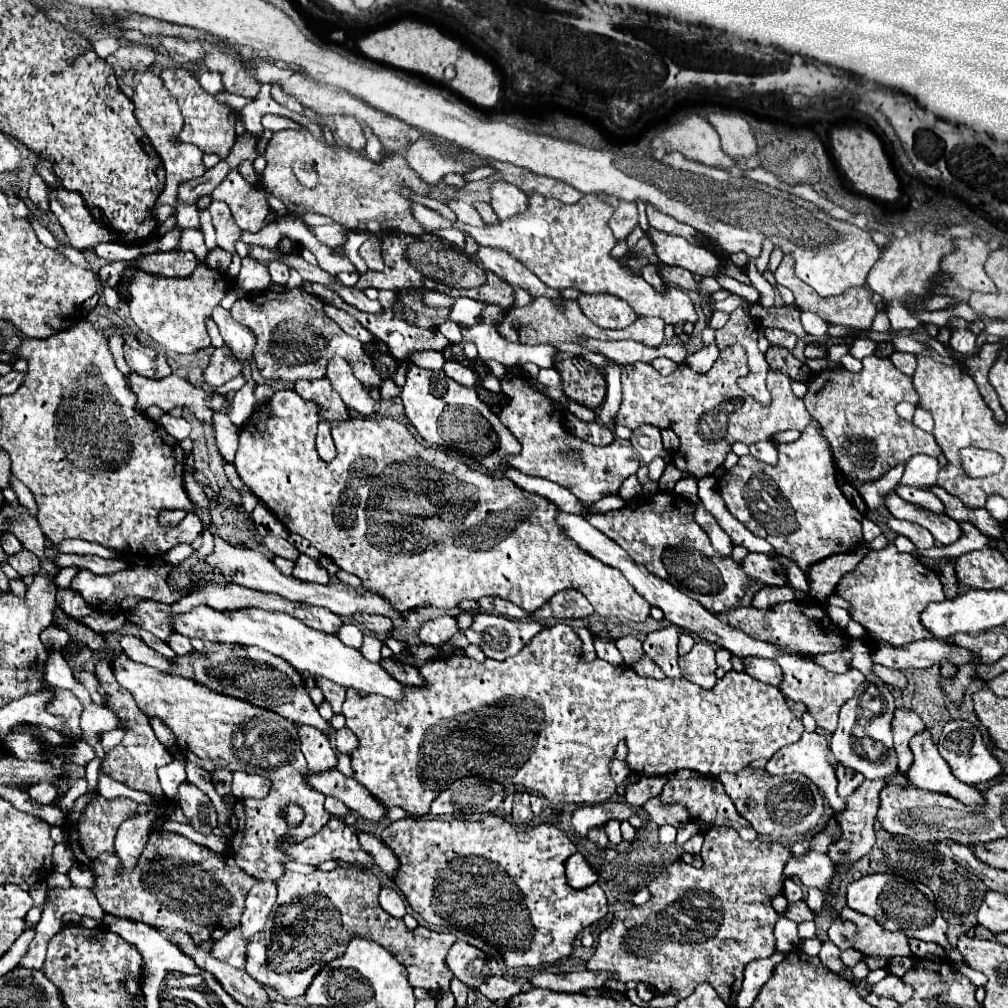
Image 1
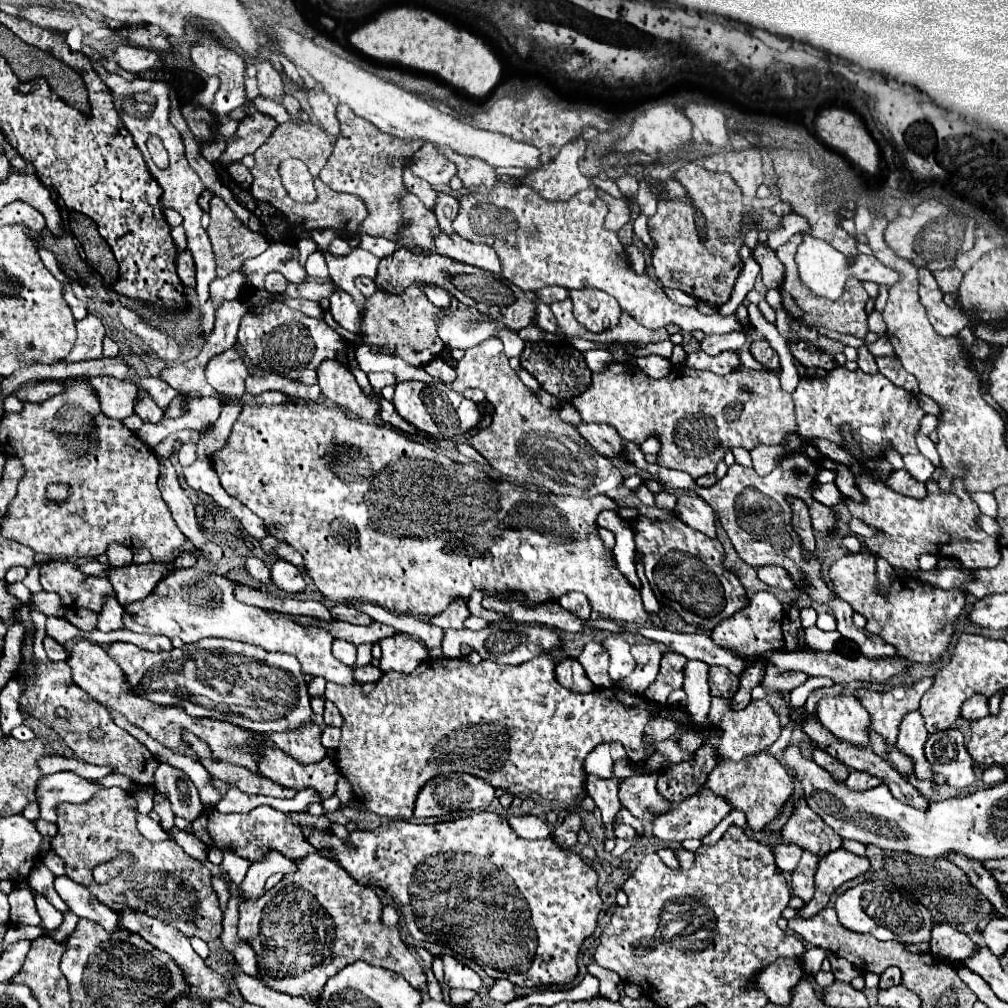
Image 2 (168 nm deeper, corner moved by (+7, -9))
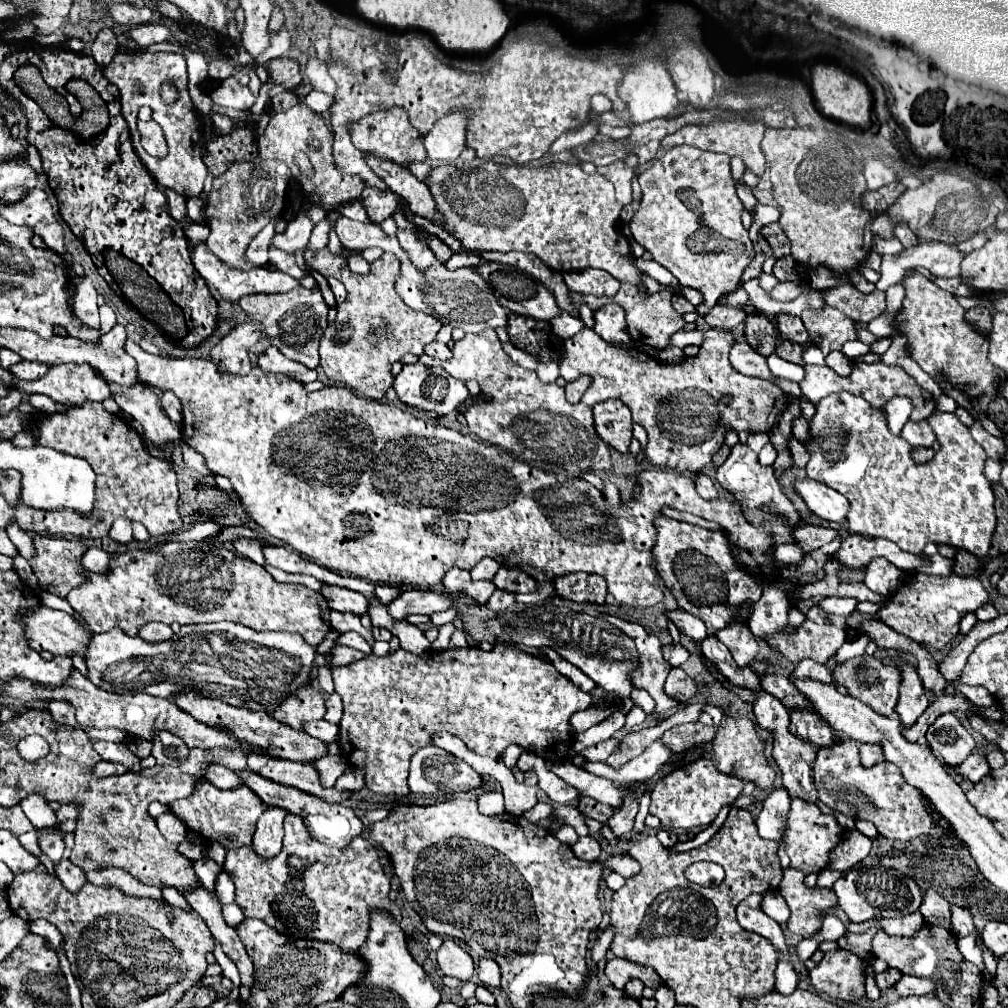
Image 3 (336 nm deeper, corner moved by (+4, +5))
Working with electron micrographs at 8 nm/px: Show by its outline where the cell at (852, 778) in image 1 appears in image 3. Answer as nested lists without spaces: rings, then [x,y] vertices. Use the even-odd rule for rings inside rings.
[[[791,711],[791,733],[817,749],[829,749],[835,745],[835,731],[811,711]]]

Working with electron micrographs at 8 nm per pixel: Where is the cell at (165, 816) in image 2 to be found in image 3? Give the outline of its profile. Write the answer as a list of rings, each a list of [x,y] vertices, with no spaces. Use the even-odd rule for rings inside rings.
[[[165,811],[161,817],[157,817],[159,831],[173,843],[183,843],[185,841],[185,825],[175,817],[171,811]]]

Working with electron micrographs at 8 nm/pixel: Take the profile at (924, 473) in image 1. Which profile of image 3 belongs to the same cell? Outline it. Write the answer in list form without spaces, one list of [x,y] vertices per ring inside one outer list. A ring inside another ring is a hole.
[[[909,421],[903,427],[901,437],[911,445],[911,447],[933,447],[935,443],[935,435],[931,431],[931,427],[927,425],[927,421]]]

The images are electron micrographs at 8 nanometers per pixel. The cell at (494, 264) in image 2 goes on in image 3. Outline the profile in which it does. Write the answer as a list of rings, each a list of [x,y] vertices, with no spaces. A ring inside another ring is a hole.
[[[365,153],[365,157],[371,169],[379,177],[383,177],[391,191],[397,191],[401,197],[405,197],[409,209],[415,215],[429,219],[433,225],[443,225],[443,215],[439,213],[429,187],[421,183],[409,169],[395,169],[395,165],[391,165],[389,161],[379,161],[377,157],[371,157],[371,153]]]

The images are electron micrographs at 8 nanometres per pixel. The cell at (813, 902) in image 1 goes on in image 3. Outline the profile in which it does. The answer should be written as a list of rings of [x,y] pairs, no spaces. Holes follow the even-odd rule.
[[[791,799],[791,811],[789,811],[789,821],[787,821],[787,831],[785,831],[785,841],[787,841],[785,851],[795,869],[803,871],[805,875],[823,871],[829,863],[829,853],[839,843],[841,835],[843,831],[837,825],[833,815],[821,813],[817,805],[811,805],[807,801]]]

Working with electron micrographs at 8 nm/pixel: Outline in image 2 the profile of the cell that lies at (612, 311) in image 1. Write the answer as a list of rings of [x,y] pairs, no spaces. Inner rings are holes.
[[[584,287],[570,291],[570,299],[574,303],[574,317],[592,333],[614,327],[620,319],[622,309],[618,301],[600,289]]]

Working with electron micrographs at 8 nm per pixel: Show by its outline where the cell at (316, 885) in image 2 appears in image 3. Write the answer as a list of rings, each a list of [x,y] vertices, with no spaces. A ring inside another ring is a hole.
[[[289,813],[285,817],[285,837],[283,837],[283,851],[275,855],[271,861],[259,861],[255,857],[253,847],[243,849],[231,849],[227,851],[223,869],[231,875],[235,883],[235,903],[243,909],[245,917],[261,919],[263,923],[271,925],[279,933],[285,933],[291,939],[315,939],[315,941],[329,941],[339,945],[345,953],[357,953],[361,945],[365,945],[369,935],[369,923],[373,909],[383,909],[393,915],[397,923],[401,923],[401,909],[395,905],[395,901],[389,899],[389,879],[383,873],[383,867],[379,865],[379,853],[377,849],[363,837],[357,837],[351,843],[351,849],[331,849],[323,847],[319,841],[315,841],[301,817],[295,817]]]

